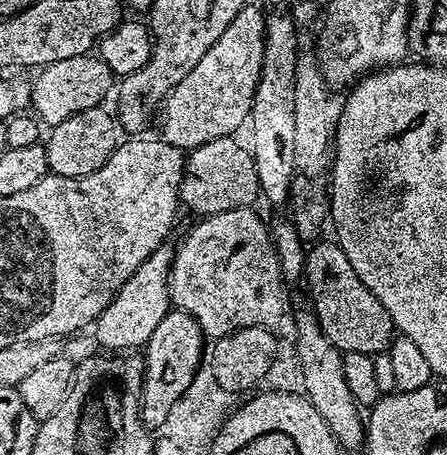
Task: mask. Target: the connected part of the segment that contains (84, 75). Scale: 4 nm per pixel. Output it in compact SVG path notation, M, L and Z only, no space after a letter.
M93 52L42 66L36 74L37 79L34 77L31 82L33 87L31 106L36 117L49 128L58 126L67 116L75 116L75 112L83 112L87 108L102 105L106 101L104 98L108 94L110 97L115 86L115 75L109 70L107 63Z

